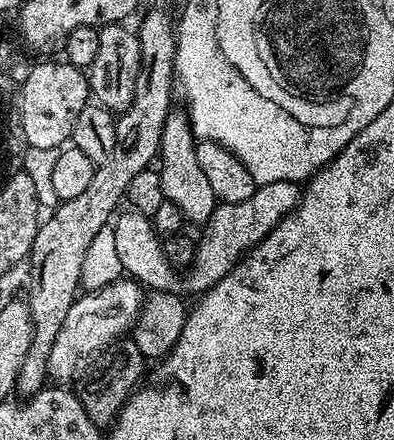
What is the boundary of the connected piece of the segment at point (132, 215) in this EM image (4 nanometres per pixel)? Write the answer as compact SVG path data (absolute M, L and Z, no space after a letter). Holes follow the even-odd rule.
M281 181L257 186L252 196L244 199L244 203L215 204L214 214L204 226L206 234L202 238L200 236L197 238L194 262L185 270L184 276L168 263L151 218L139 213L133 207L123 208L112 221L117 256L122 264L123 274L155 293L182 295L185 294L185 289L194 293L193 295L207 293L213 285L220 283L220 279L224 279L235 269L238 262L250 250L255 249L289 213L294 212L299 196L300 189L295 182ZM182 277L186 277L186 281Z

